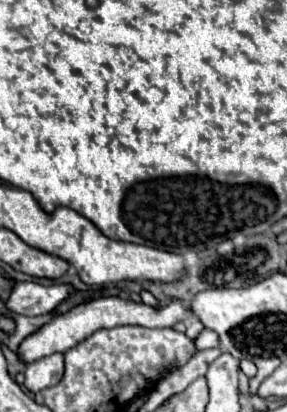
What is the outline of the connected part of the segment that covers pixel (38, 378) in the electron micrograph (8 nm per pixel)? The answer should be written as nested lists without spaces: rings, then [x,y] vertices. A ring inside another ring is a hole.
[[[50,354],[28,364],[24,376],[24,386],[34,394],[44,388],[56,386],[56,382],[60,382],[60,378],[64,376],[64,354]]]

